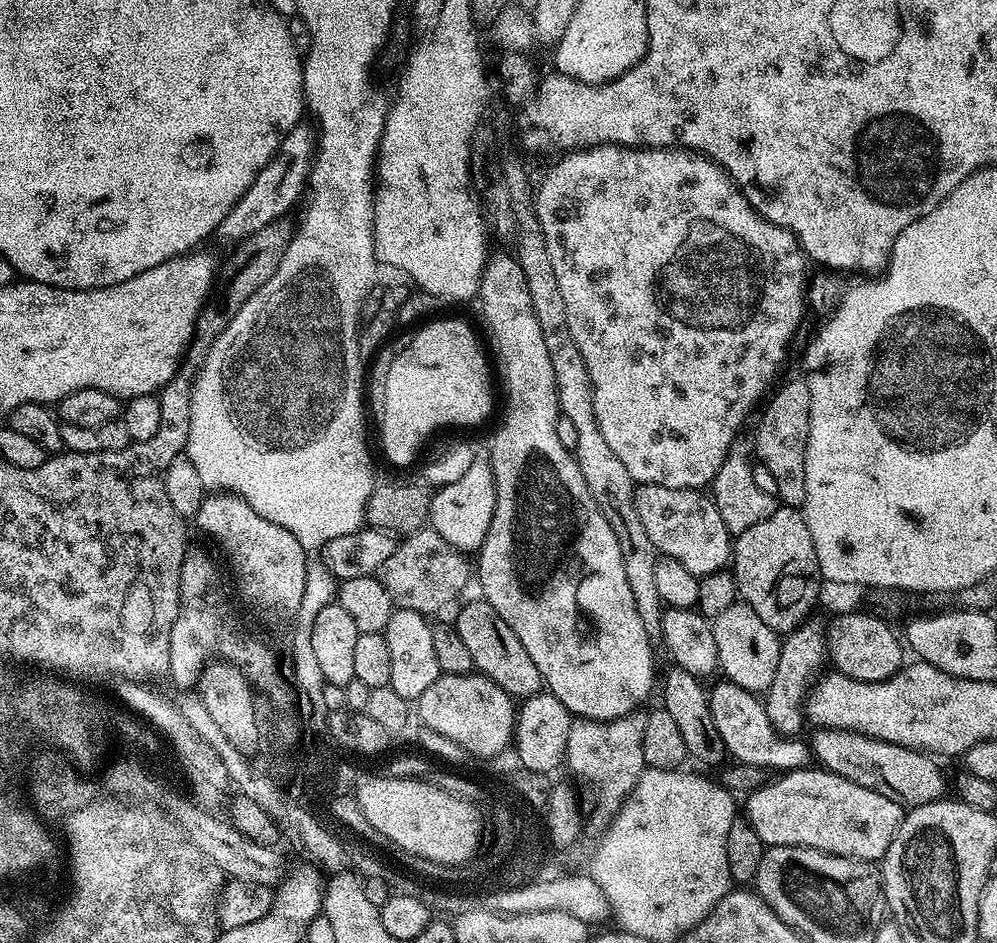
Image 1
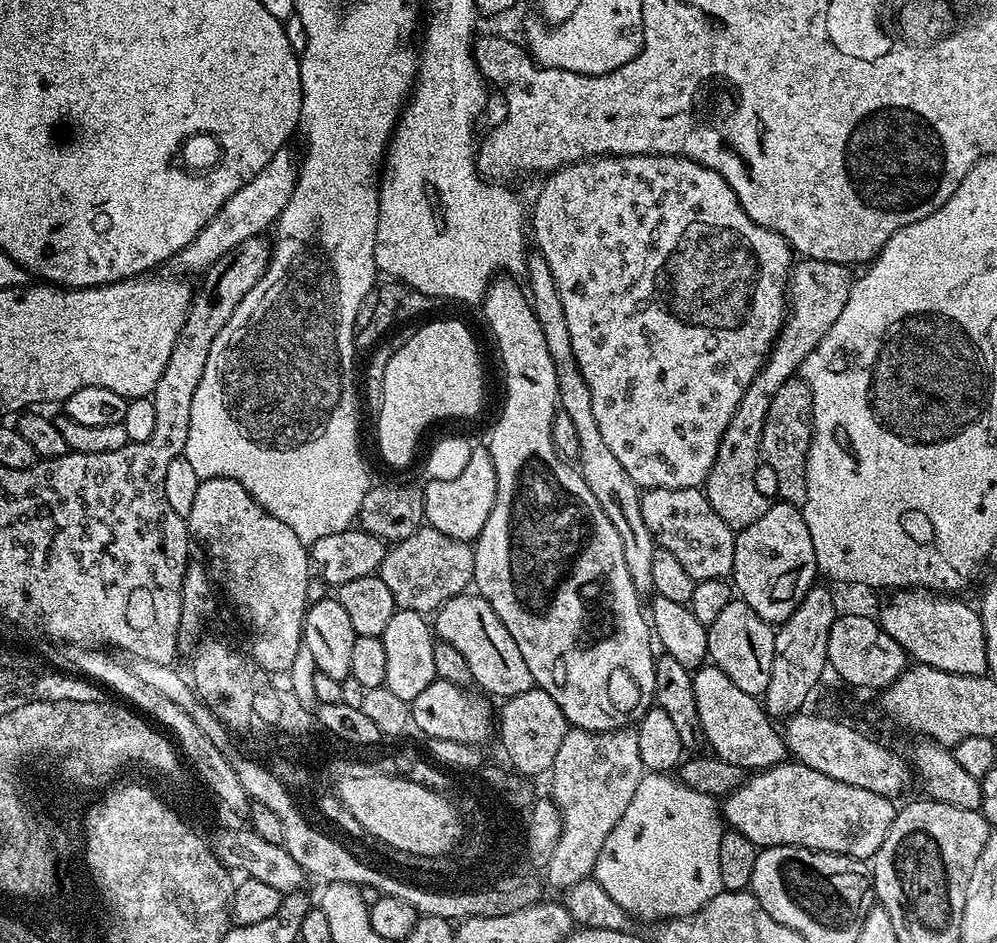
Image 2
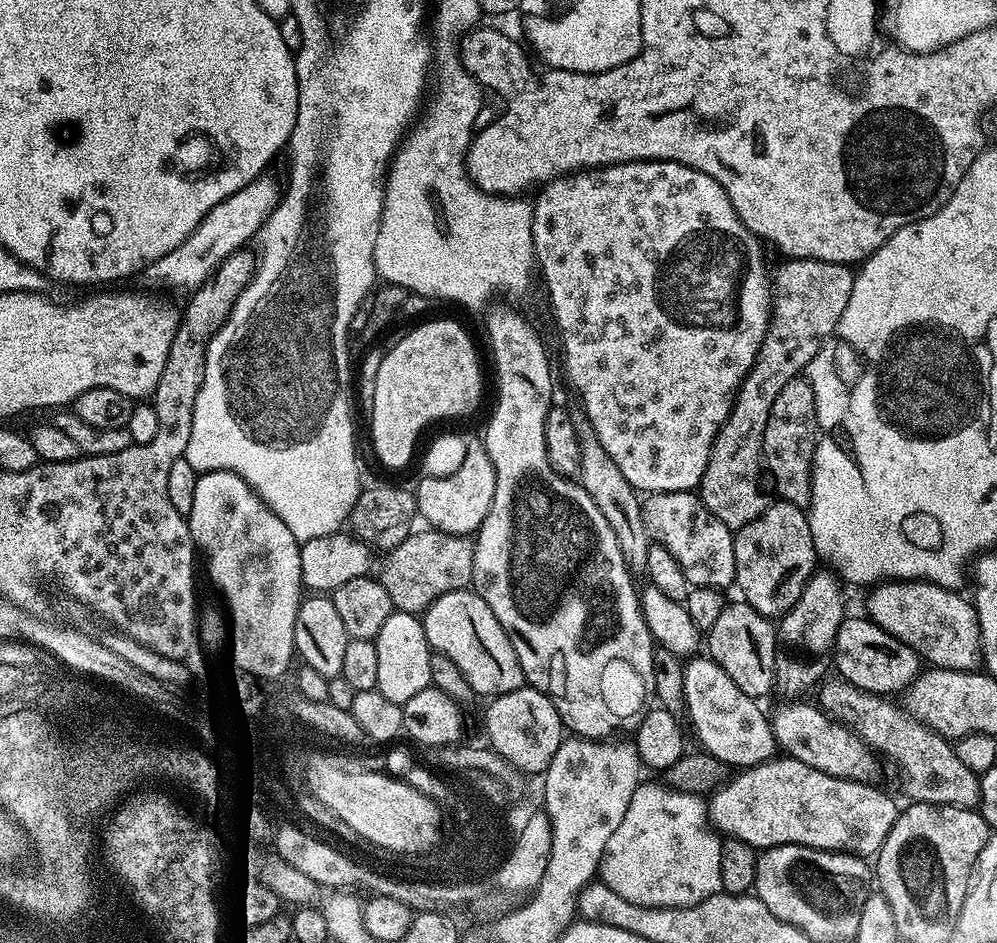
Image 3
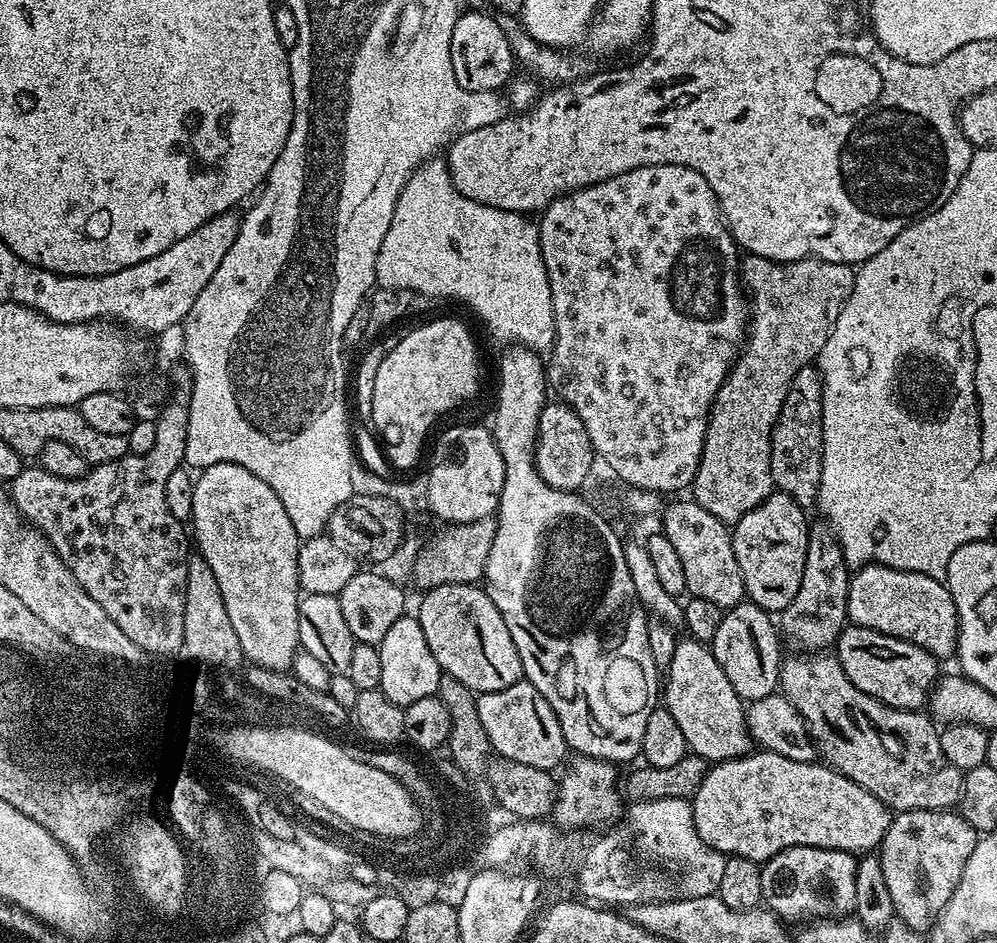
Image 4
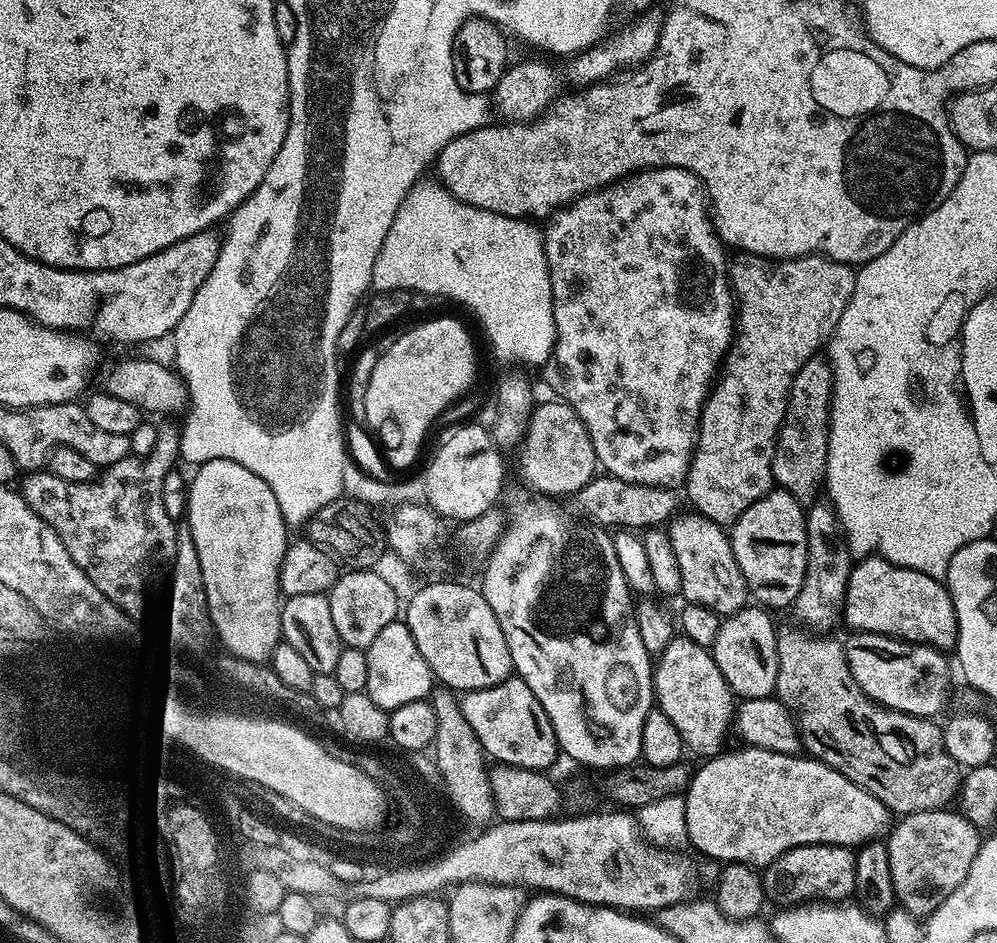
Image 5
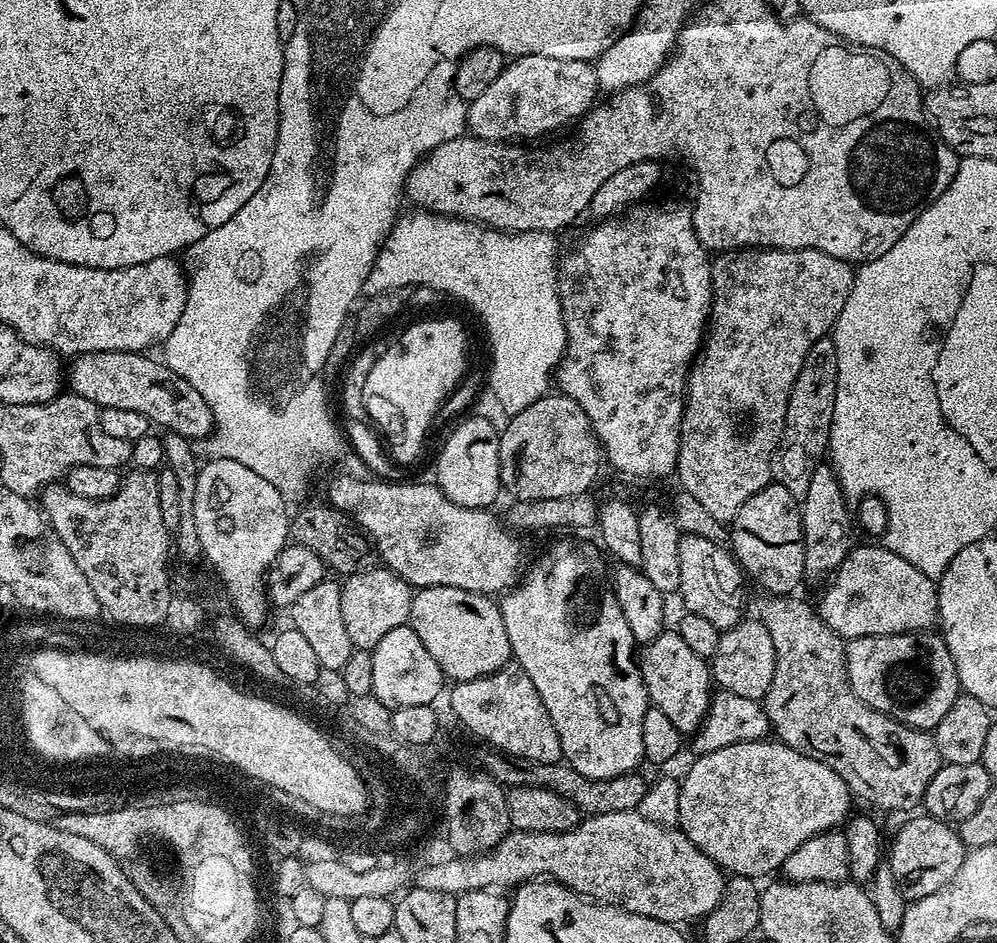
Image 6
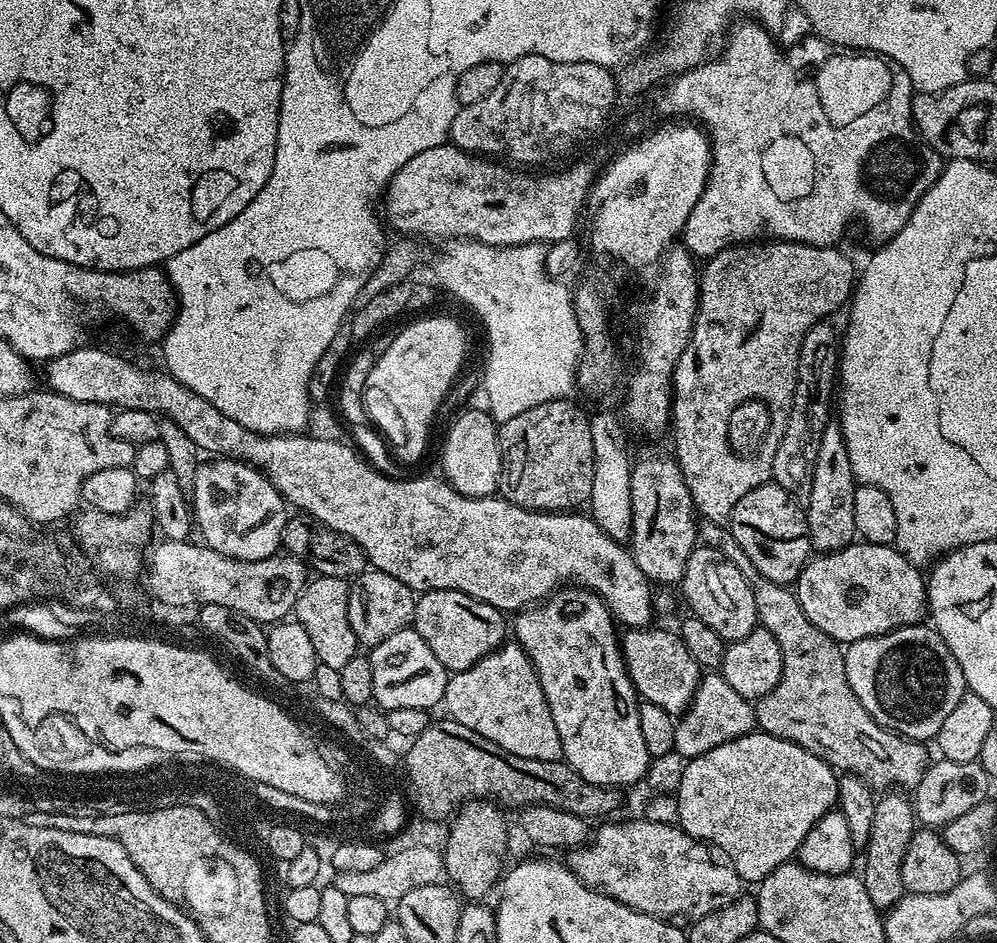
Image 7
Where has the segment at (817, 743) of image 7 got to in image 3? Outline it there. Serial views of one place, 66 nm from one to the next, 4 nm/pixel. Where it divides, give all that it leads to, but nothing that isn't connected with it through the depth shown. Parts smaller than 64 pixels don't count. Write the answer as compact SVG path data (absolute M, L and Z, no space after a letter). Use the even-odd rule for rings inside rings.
M835 678L820 688L820 711L829 720L855 734L873 753L881 752L896 763L900 771L900 784L917 804L955 804L958 808L972 808L979 801L981 781L959 761L955 747L933 728L928 728L911 712L891 704L891 699L874 692L864 692L848 680ZM876 751L876 752L875 752ZM928 780L928 784L926 783Z

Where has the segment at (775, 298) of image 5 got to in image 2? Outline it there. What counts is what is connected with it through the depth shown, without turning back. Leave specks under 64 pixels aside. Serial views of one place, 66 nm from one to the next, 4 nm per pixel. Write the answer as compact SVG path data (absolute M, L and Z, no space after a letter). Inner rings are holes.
M804 258L793 267L787 277L784 327L780 329L759 374L746 390L730 426L726 428L726 434L714 458L714 466L702 485L710 506L714 506L714 514L718 514L718 518L722 518L722 522L726 522L726 526L730 526L733 533L758 522L758 518L766 514L769 497L764 497L763 490L756 485L756 463L759 465L762 460L760 439L762 426L766 422L766 410L770 410L770 402L774 402L778 386L799 373L800 363L816 349L818 342L822 342L830 326L838 322L838 314L842 314L842 306L846 306L846 298L852 289L854 276L848 272L851 271L842 264Z

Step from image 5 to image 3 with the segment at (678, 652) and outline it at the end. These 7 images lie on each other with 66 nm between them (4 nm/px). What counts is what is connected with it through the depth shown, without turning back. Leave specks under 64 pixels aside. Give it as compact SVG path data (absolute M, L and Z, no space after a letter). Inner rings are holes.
M700 658L689 659L683 665L682 690L684 712L700 739L699 747L736 770L753 768L755 764L773 759L778 752L776 739L766 712L756 705L759 704L757 697L742 694L742 690L734 686L730 674L712 659L696 659Z

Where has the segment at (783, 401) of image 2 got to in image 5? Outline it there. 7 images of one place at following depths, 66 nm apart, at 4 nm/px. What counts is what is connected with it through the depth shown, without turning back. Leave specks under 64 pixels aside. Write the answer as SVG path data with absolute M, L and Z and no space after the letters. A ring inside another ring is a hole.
M823 355L812 356L798 370L788 395L788 405L784 421L780 427L780 436L776 439L776 449L772 459L772 479L783 491L805 506L817 499L816 491L824 484L824 467L828 461L828 423L832 413L832 365Z

